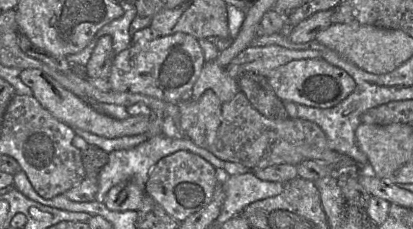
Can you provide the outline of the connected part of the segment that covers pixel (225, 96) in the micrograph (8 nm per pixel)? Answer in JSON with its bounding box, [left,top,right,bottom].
[189,61,240,104]

